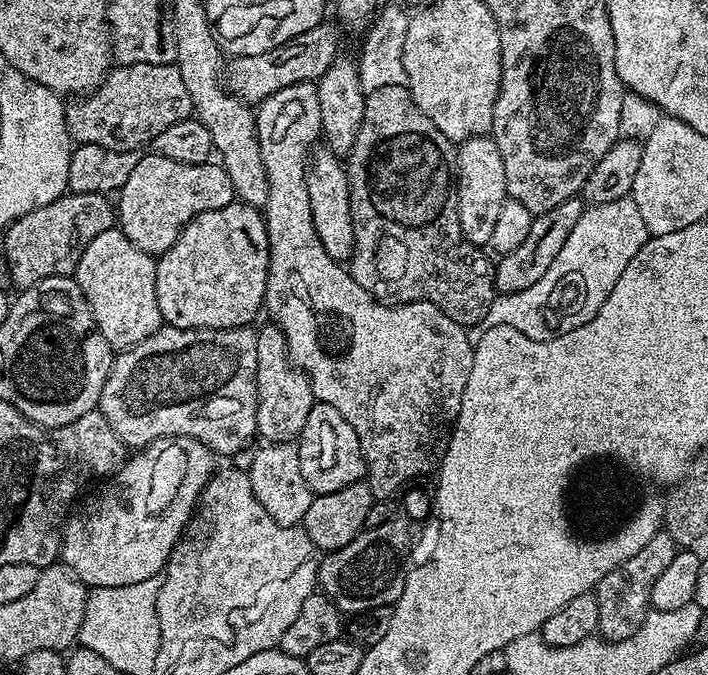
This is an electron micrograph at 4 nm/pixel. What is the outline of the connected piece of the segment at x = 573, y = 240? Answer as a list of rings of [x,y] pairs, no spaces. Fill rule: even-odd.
[[[623,196],[618,202],[585,207],[582,218],[570,230],[570,238],[558,250],[558,258],[550,262],[550,270],[526,290],[509,296],[497,295],[484,315],[483,327],[510,326],[531,340],[553,340],[590,322],[602,302],[606,302],[610,290],[614,290],[614,282],[622,278],[622,270],[630,266],[630,258],[649,239],[646,222],[642,222],[642,214],[638,214],[638,206],[634,206],[631,198]]]

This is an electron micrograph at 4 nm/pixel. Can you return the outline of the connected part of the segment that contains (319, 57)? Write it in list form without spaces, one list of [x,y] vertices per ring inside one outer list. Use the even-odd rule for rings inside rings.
[[[322,22],[314,26],[314,30],[306,30],[306,34],[298,34],[293,40],[287,40],[282,46],[270,50],[266,54],[250,54],[237,56],[226,68],[226,87],[231,95],[237,96],[249,106],[270,98],[282,86],[294,86],[298,82],[317,81],[341,55],[340,32],[335,23]]]

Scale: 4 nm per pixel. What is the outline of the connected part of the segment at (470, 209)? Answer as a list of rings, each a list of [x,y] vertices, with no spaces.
[[[491,135],[475,136],[463,141],[454,152],[454,187],[456,205],[458,206],[458,222],[462,226],[464,239],[477,246],[491,245],[494,238],[494,225],[501,212],[504,201],[509,199],[506,190],[506,166],[502,166],[502,154],[498,154],[498,146]]]

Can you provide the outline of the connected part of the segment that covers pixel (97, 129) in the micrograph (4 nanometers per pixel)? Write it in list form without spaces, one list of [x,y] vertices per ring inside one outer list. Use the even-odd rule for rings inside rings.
[[[122,64],[113,67],[93,92],[73,100],[76,101],[69,103],[64,109],[68,135],[73,141],[77,145],[93,144],[119,152],[136,152],[143,144],[151,145],[152,140],[162,134],[162,130],[193,115],[190,93],[187,92],[182,74],[178,74],[175,64]]]

